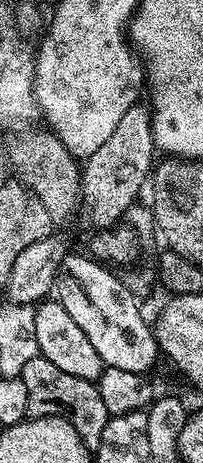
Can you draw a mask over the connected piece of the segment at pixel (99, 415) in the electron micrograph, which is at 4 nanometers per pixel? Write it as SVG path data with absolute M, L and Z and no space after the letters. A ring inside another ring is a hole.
M40 356L27 360L27 364L23 364L20 378L23 380L23 384L27 384L27 412L29 417L59 416L66 418L81 433L81 437L85 439L86 443L96 443L101 429L105 427L107 415L103 400L94 383L83 380L79 376L67 378L67 372L59 374L59 372L55 372L55 364L51 364L51 360ZM49 378L59 378L59 380L49 380ZM65 380L69 380L69 384ZM73 382L77 382L77 384L73 384ZM65 388L69 390L67 400L71 400L69 410L63 410L65 408Z

